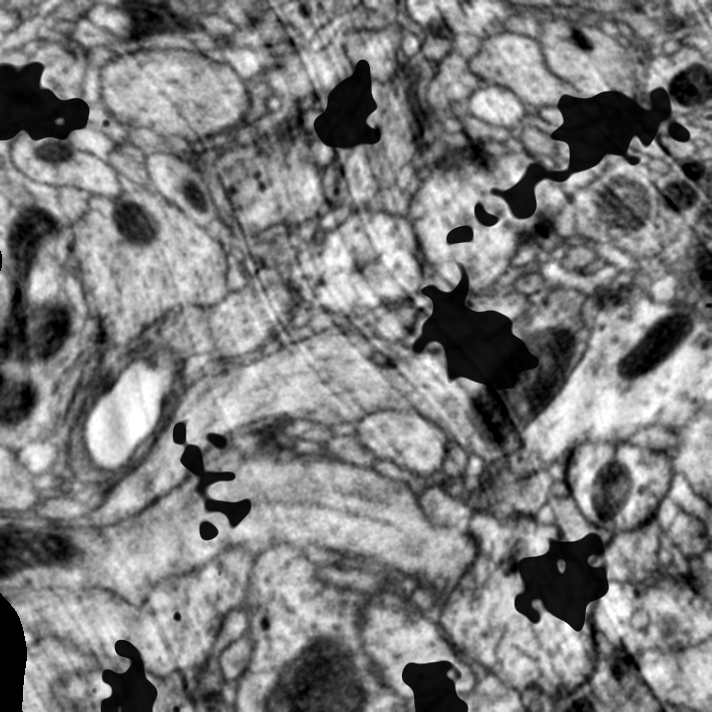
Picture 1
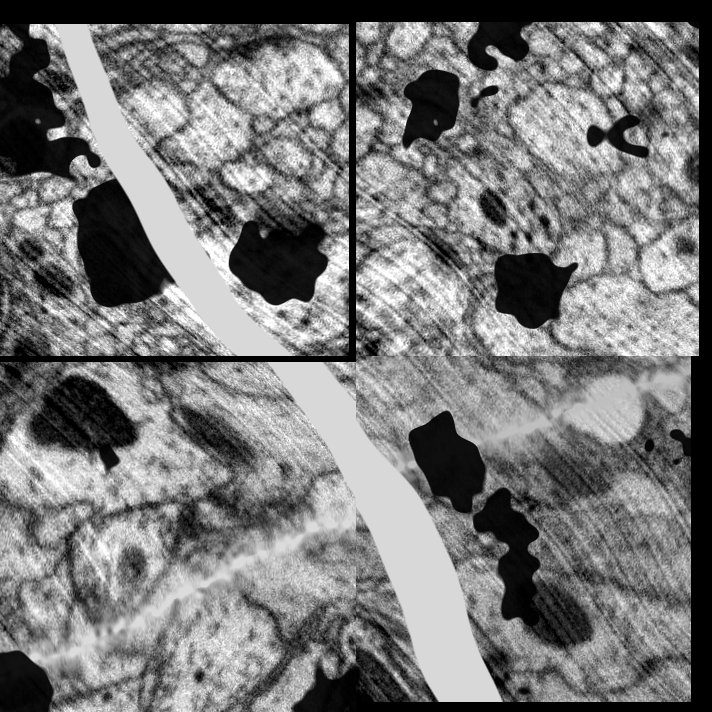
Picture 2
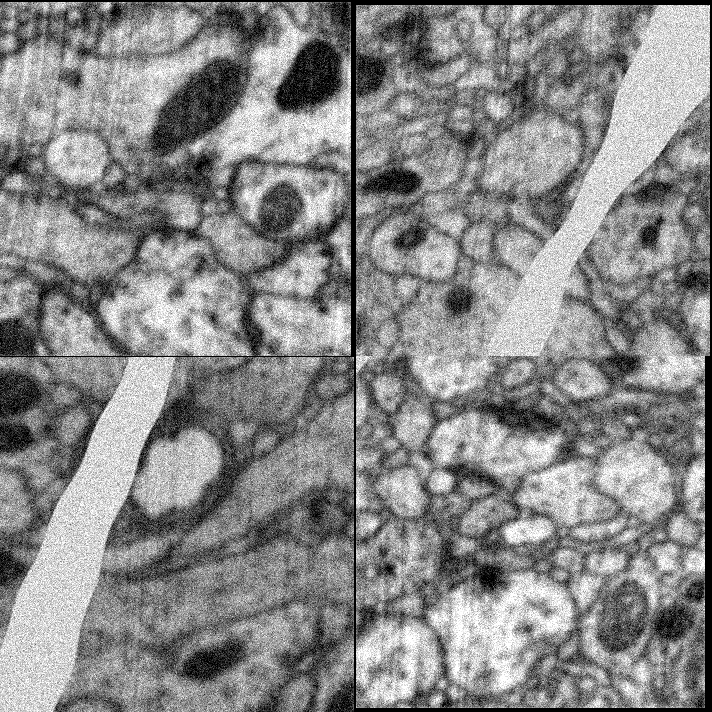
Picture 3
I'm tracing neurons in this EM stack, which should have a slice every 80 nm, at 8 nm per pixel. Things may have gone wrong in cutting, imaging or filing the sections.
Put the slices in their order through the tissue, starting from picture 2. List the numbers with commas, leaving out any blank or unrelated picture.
2, 3, 1

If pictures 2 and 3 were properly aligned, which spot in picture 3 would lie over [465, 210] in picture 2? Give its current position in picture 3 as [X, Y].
[677, 240]

